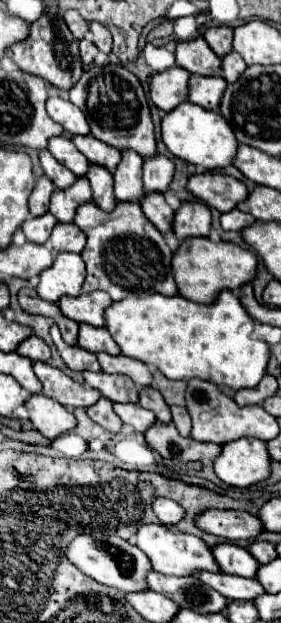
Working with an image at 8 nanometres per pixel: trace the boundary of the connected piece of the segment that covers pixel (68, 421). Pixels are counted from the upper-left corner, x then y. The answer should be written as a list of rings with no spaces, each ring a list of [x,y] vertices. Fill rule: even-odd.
[[[42,393],[30,395],[24,407],[30,415],[30,421],[34,423],[34,429],[38,429],[48,439],[56,439],[58,435],[76,427],[74,415],[66,407],[62,407],[54,399],[48,399]]]

